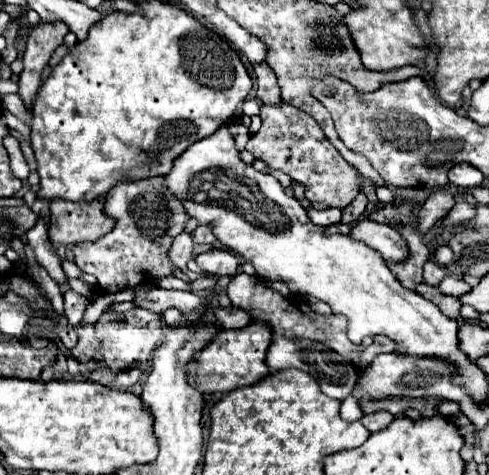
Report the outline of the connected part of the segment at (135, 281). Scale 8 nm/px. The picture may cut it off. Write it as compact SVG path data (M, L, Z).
M163 177L119 183L107 195L105 213L117 221L115 229L93 243L79 243L73 247L77 267L85 273L97 275L101 291L115 293L123 289L123 285L135 287L149 279L155 281L173 273L175 267L169 261L167 251L173 239L185 229L189 215L185 213L181 201L163 185Z

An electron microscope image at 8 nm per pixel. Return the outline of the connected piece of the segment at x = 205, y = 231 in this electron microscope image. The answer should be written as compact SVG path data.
M201 225L201 227L197 227L191 235L193 235L193 241L195 241L195 243L209 243L209 245L215 243L215 235L211 233L211 227Z

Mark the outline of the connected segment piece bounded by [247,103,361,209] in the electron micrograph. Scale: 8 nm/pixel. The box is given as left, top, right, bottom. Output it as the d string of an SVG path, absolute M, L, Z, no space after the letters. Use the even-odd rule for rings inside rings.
M285 103L279 105L263 105L261 107L261 129L247 143L247 151L253 153L255 159L261 159L267 167L279 169L287 173L293 181L305 185L305 197L315 207L337 207L345 209L359 193L359 171L351 167L341 153L325 139L321 127L309 117L305 111L297 107L289 107Z

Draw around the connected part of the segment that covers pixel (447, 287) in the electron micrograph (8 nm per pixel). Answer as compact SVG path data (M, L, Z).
M447 275L447 277L441 281L439 289L441 289L445 295L453 295L453 297L461 297L461 295L465 295L465 293L471 291L471 287L469 287L463 279L457 279L457 277L453 277L453 275Z

